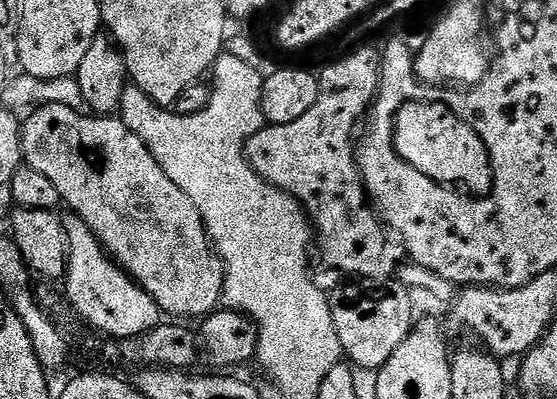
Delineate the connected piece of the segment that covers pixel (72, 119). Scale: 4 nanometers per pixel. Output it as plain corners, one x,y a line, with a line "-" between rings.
48,104
47,106
37,107
29,115
31,118
28,120
25,119
22,122
23,159
29,165
34,166
36,172
44,172
44,176
54,179
63,203
67,207
70,205
74,209
71,211
77,217
89,221
91,228
94,229
95,236
103,240
109,240
109,238
130,238
130,266
128,265
128,273
134,281
140,283
154,297
159,310
165,312
167,315
177,316
182,320
190,320
186,318
199,317
198,319
201,319
203,316
219,309
222,301
224,280
226,279
226,270
222,266
222,259
218,257
213,244
210,243
210,237
206,235
206,229
204,228
202,217
196,208
196,204
192,204
192,200
188,200
188,196
184,196
184,192
180,192
180,188
176,188
176,184
172,184
172,180
168,180
164,168
160,168
160,164
152,156
152,152
148,152
148,148
142,143
140,136
136,136
136,132
132,132
122,123
121,117
91,116
89,113
86,113
87,115
81,114
82,112
81,109
65,106
64,104

